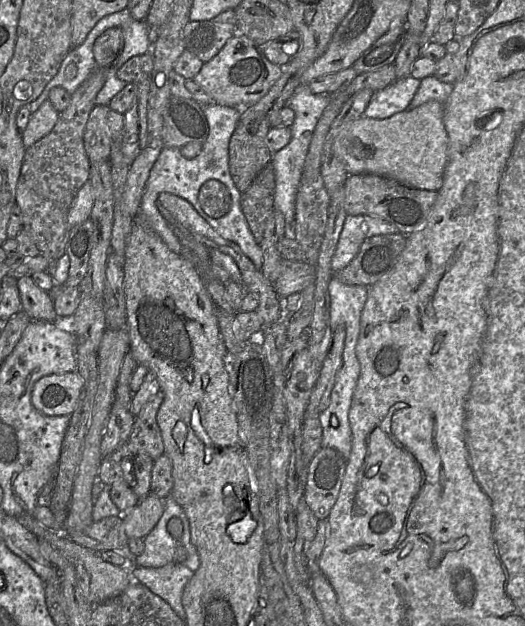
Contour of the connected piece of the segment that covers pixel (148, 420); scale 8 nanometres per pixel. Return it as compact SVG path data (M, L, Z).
M162 390L152 397L136 415L126 447L132 456L142 453L153 460L164 454L164 445L160 428L157 424L157 413L164 400Z

